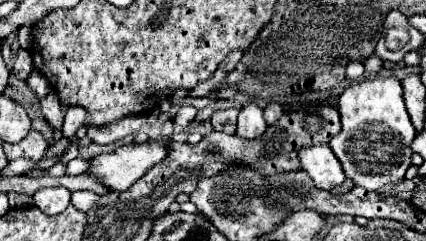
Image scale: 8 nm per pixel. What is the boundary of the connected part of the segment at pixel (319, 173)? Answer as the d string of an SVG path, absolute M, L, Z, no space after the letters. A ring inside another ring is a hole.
M314 145L302 149L300 161L302 161L302 169L310 175L310 179L318 189L330 191L342 185L346 179L340 161L336 161L336 155L328 145Z

